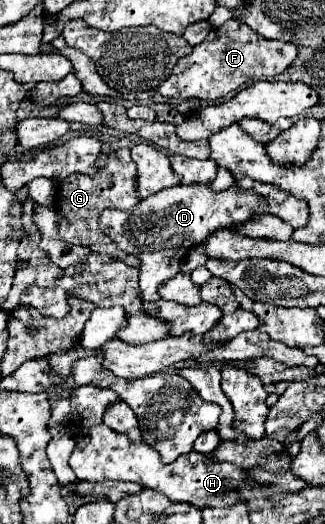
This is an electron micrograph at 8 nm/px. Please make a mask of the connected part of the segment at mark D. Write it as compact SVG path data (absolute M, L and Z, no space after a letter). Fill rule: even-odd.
M170 187L164 189L156 195L150 195L146 199L142 199L134 209L130 211L104 211L100 215L100 231L104 235L108 235L124 253L134 255L140 259L140 299L142 301L158 301L158 287L160 283L172 279L178 271L180 271L180 261L182 255L186 255L192 247L200 245L204 239L212 237L216 231L220 229L234 229L236 225L248 221L252 217L252 211L248 211L248 207L264 207L264 203L260 203L260 199L256 199L256 195L236 195L236 191L232 191L232 187L224 193L214 193L210 187Z

